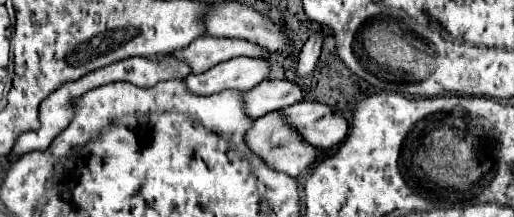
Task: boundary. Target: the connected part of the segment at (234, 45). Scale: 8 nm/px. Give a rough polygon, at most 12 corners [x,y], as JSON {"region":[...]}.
{"region":[[199,37],[175,57],[201,73],[233,57],[269,57],[241,39]]}

